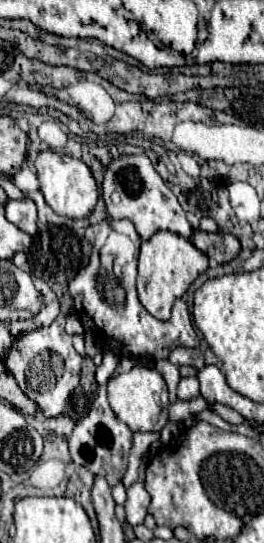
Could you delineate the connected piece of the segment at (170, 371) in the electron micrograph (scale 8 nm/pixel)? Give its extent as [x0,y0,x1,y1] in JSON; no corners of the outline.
[156,360,180,402]

